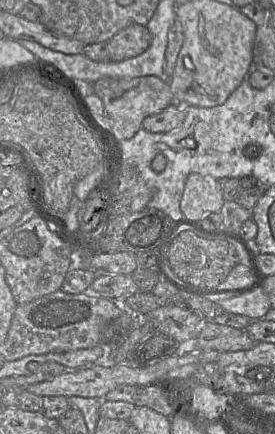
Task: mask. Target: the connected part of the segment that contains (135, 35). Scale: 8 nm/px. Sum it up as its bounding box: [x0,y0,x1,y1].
[108,24,151,62]

